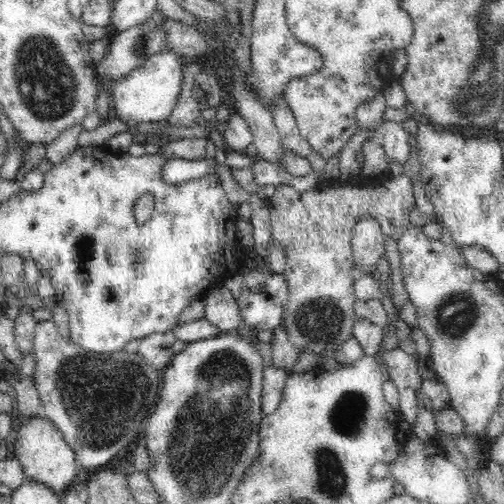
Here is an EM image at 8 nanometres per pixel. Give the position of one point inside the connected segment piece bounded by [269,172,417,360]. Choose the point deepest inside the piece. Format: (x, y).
(315, 229)

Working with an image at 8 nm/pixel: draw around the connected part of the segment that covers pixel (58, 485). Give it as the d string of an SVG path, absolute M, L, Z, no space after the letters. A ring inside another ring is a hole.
M32 417L28 424L21 425L16 438L15 458L22 466L25 480L40 482L54 489L55 494L62 495L79 476L80 467L75 461L74 450L64 441L63 434L56 425L46 417Z

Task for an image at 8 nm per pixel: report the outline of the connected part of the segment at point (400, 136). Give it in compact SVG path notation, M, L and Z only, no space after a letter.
M385 121L379 129L379 139L389 160L400 162L402 165L410 158L412 152L410 137L402 122Z

